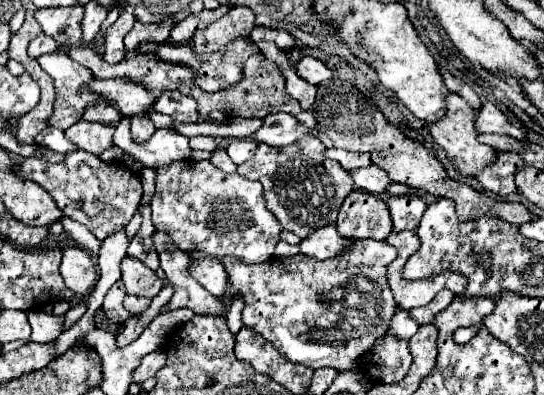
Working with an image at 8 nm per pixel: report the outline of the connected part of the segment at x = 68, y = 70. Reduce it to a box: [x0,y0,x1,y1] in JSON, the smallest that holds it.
[36,52,100,130]

